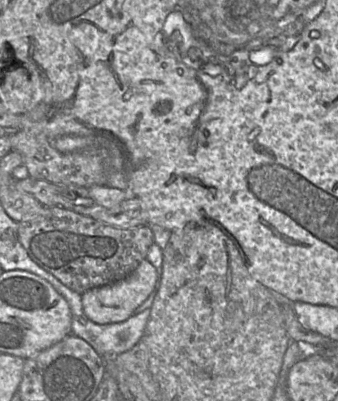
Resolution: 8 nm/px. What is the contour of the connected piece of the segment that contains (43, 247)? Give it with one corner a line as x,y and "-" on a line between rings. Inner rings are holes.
60,206
45,207
36,217
19,222
18,239
34,262
80,295
130,275
154,243
148,224
118,228

